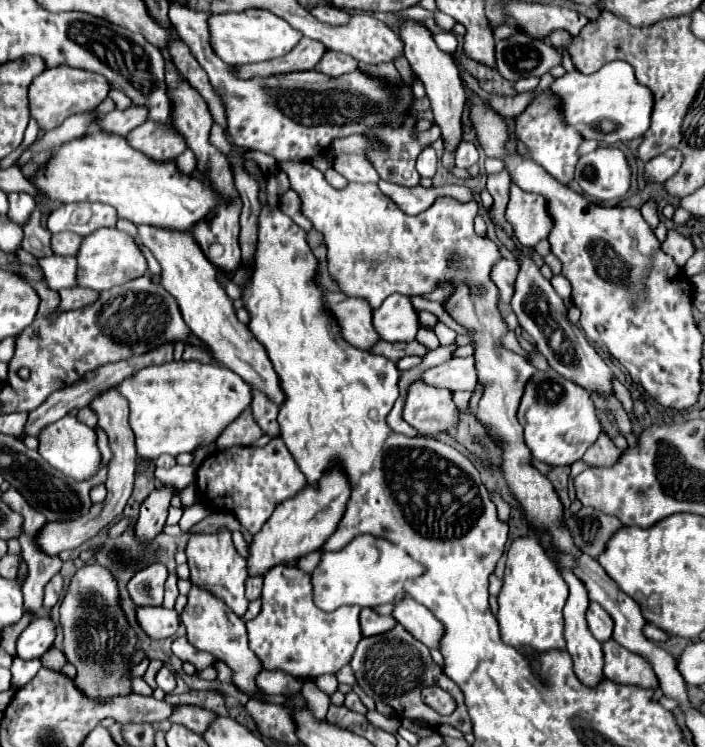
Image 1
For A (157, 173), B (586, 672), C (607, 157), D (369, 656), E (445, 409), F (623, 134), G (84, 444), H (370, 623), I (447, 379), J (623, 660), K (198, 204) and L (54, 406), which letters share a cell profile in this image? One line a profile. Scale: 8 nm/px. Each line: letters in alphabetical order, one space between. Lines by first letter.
A K
B
C
D
E
F
G
H
I
J
L

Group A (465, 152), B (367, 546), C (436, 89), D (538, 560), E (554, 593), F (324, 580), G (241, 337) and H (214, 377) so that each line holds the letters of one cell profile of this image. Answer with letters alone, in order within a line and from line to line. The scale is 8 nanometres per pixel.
A
B F
C
D E
G
H

